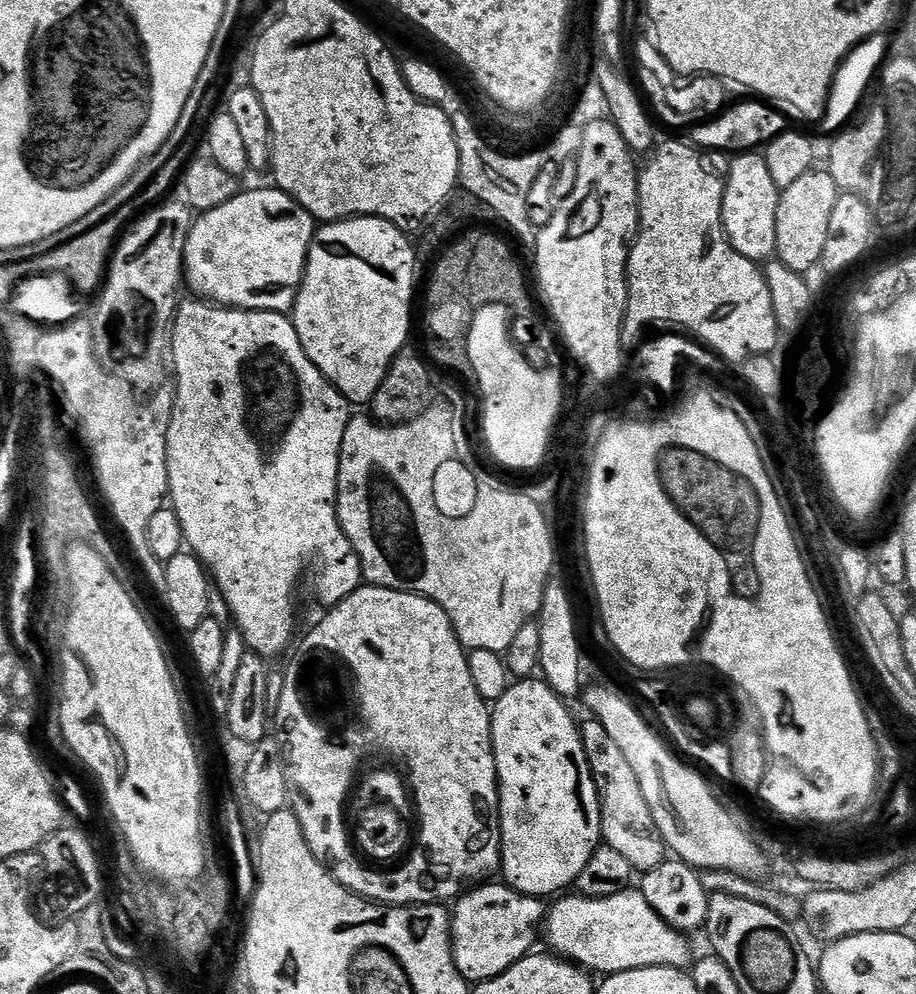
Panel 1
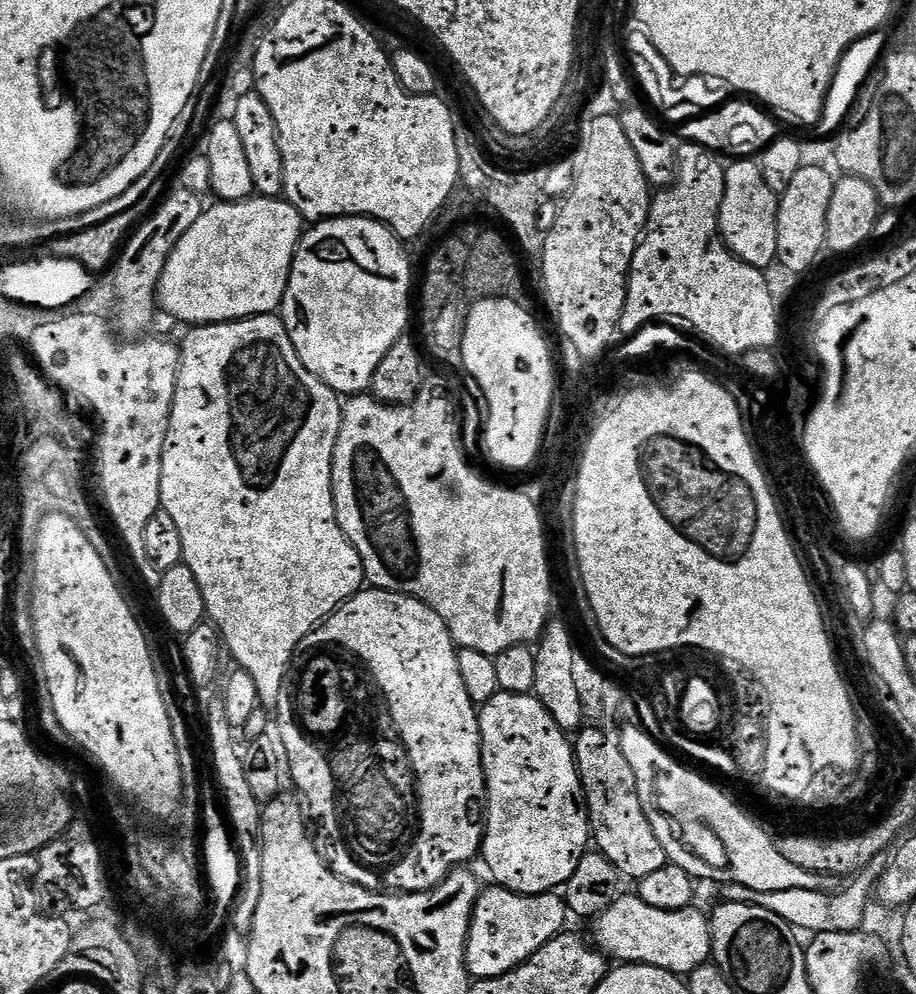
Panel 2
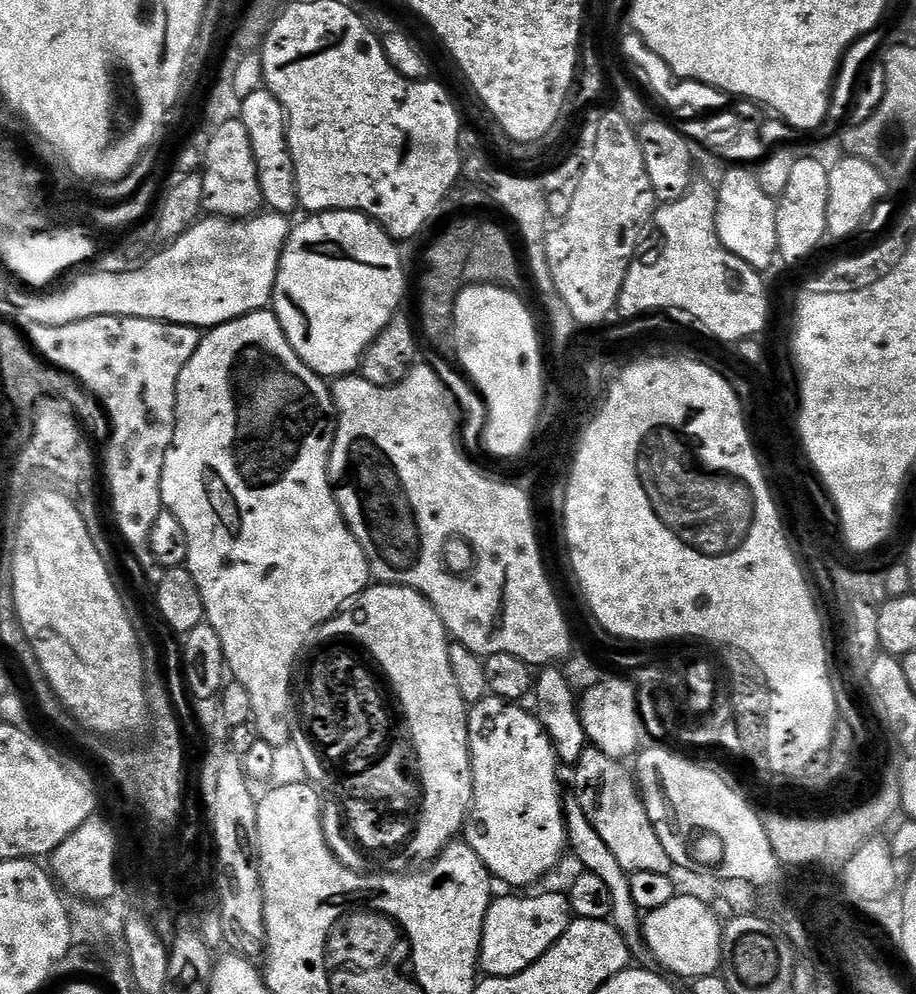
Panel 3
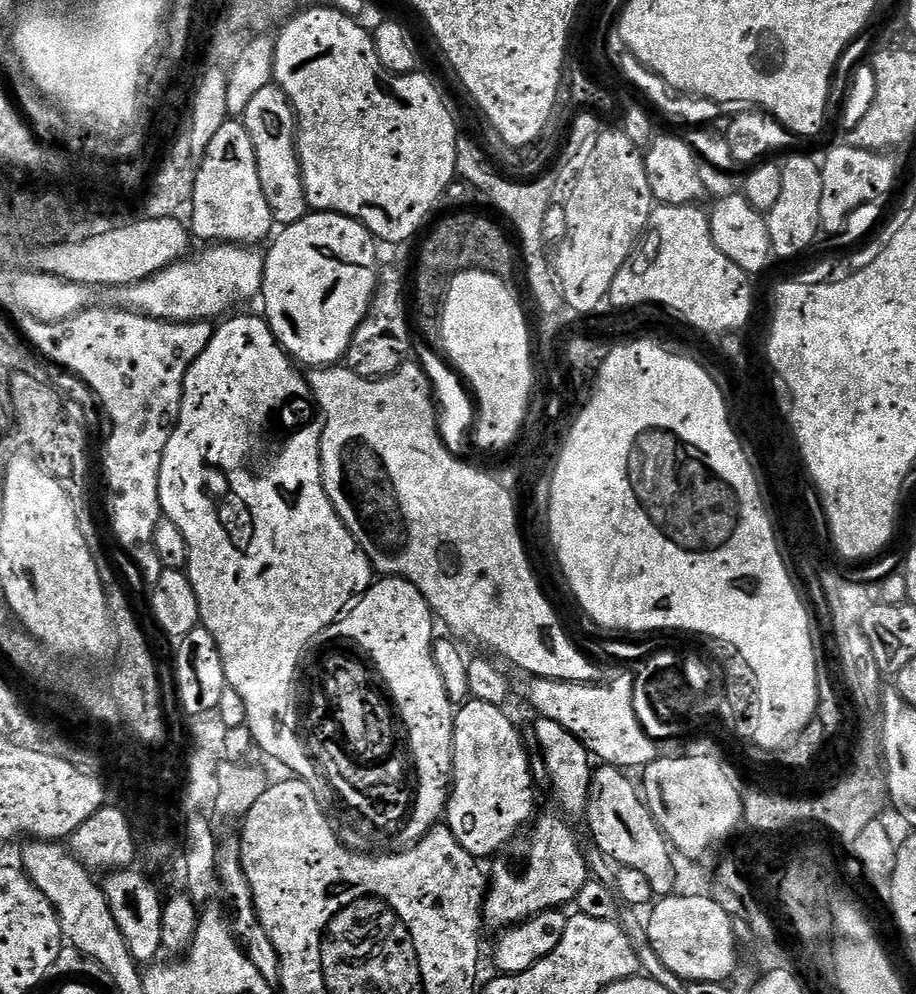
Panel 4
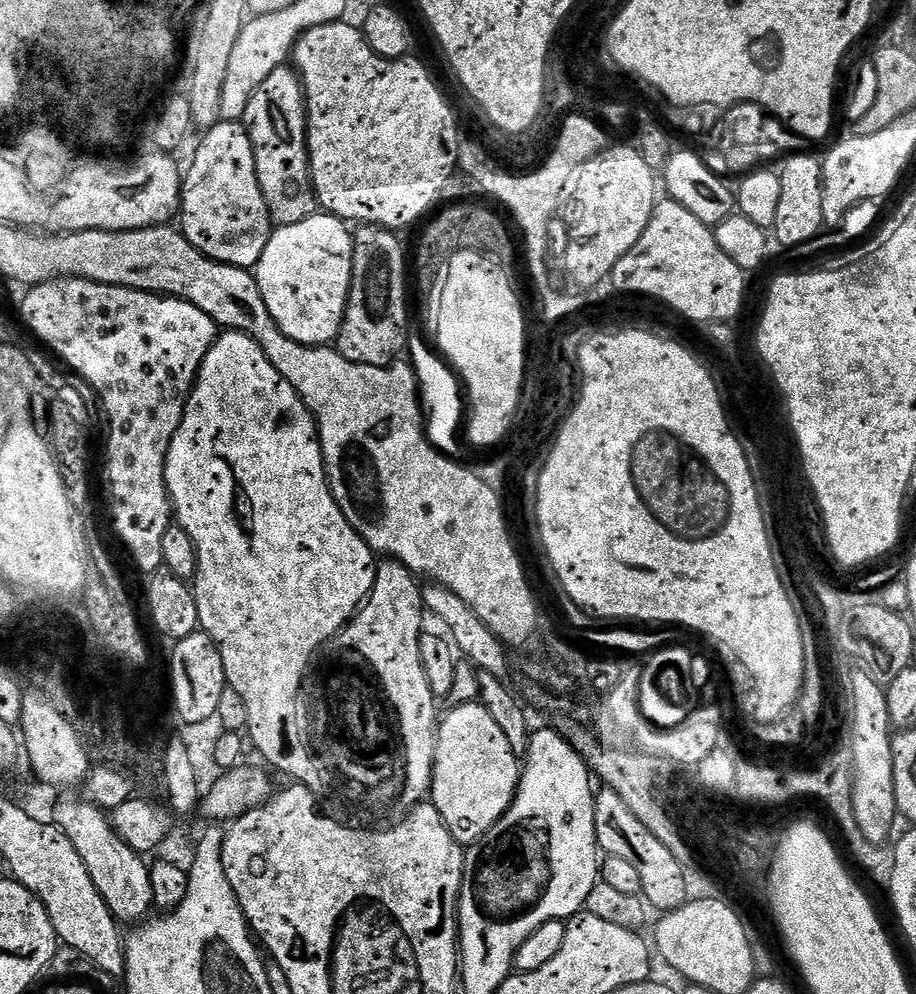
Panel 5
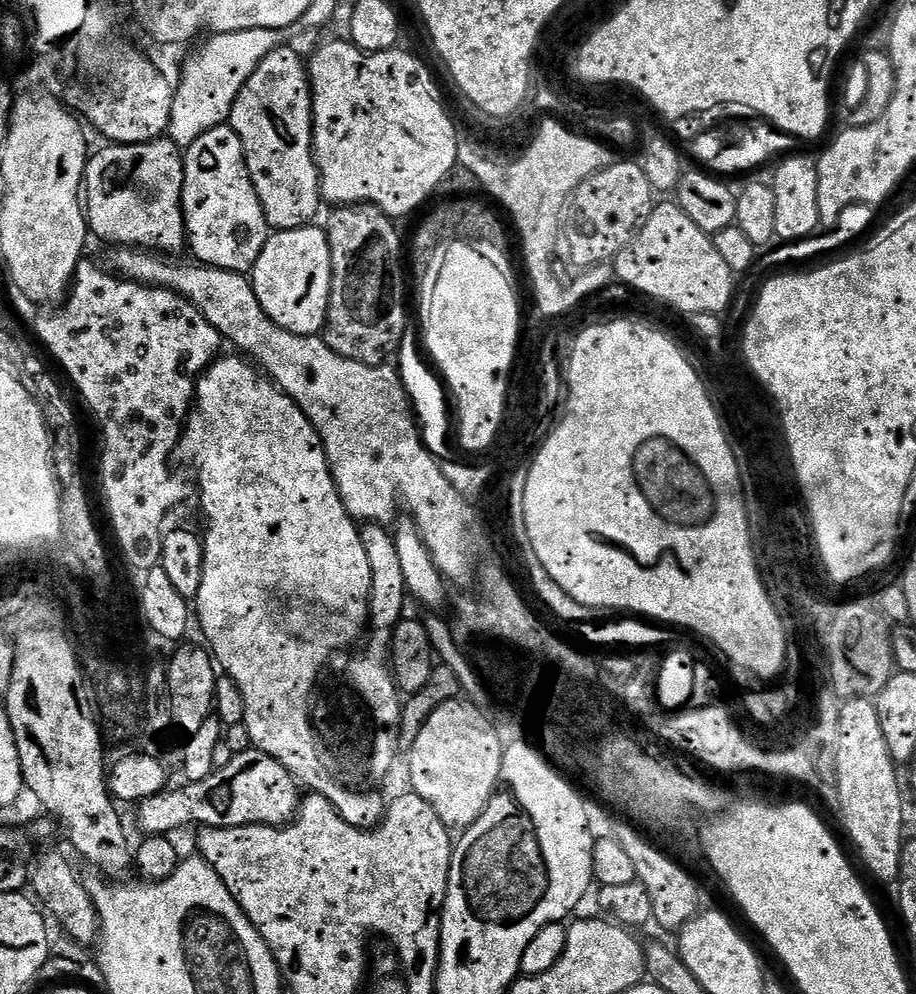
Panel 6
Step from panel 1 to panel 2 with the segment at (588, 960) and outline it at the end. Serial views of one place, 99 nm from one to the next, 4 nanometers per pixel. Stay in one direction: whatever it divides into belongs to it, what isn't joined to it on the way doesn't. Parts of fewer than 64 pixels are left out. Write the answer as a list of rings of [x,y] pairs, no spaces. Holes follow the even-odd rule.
[[[624,894],[610,910],[595,917],[594,924],[595,947],[616,962],[649,964],[667,972],[689,974],[709,963],[712,955],[712,925],[696,906],[667,912],[650,906],[638,894]]]

